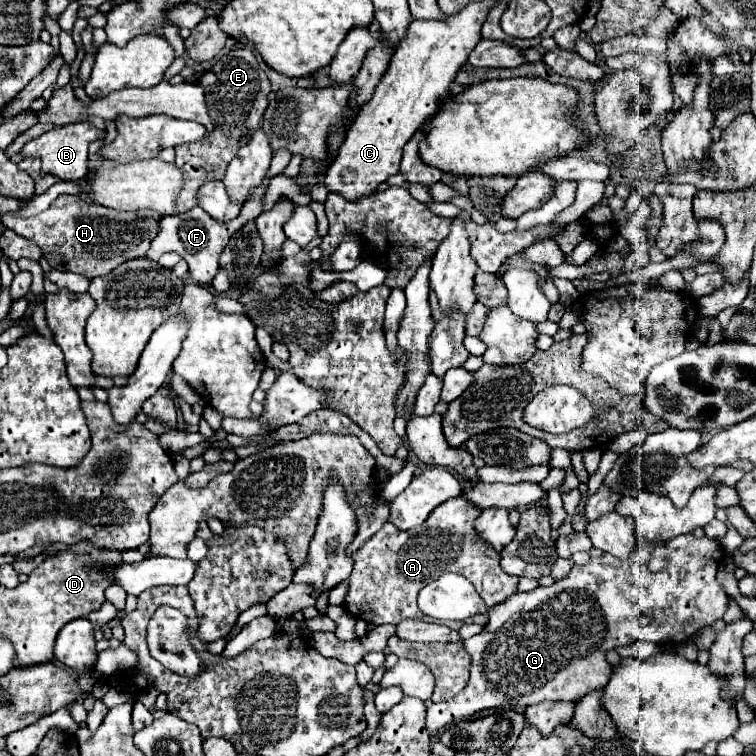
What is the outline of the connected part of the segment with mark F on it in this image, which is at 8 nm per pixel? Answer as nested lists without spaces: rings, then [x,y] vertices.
[[[266,176],[262,180],[262,184],[256,188],[258,192],[254,192],[252,200],[248,200],[242,207],[240,214],[236,220],[232,222],[216,222],[216,218],[212,220],[212,216],[208,212],[204,212],[200,206],[194,206],[192,210],[188,212],[182,212],[182,214],[176,214],[176,216],[164,216],[162,218],[162,230],[158,232],[158,236],[152,240],[148,252],[144,254],[144,258],[148,260],[158,260],[160,254],[164,252],[178,252],[186,262],[188,262],[188,268],[190,268],[190,276],[194,282],[198,284],[210,284],[212,278],[216,276],[216,270],[218,270],[218,258],[220,258],[220,252],[224,250],[224,246],[228,244],[230,236],[240,230],[248,220],[254,220],[260,212],[262,212],[262,206],[264,206],[264,194],[268,190],[268,182],[270,178]]]

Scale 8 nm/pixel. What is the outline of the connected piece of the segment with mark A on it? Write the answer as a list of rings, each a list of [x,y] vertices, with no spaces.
[[[464,496],[442,502],[432,514],[424,520],[422,526],[412,530],[396,530],[390,522],[386,522],[356,554],[354,554],[354,570],[350,574],[350,588],[344,598],[344,606],[356,618],[366,620],[368,624],[398,624],[402,620],[424,620],[416,604],[416,596],[420,588],[432,582],[436,576],[444,572],[458,572],[466,576],[484,602],[494,606],[510,598],[516,588],[516,576],[508,576],[500,568],[500,552],[486,546],[476,534],[474,520],[480,516],[480,508],[468,504]]]

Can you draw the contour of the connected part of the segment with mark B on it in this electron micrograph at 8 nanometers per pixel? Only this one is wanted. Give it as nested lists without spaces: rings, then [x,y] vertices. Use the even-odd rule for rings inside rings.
[[[74,122],[62,128],[54,128],[44,132],[42,136],[24,144],[24,156],[40,156],[42,158],[42,174],[54,174],[62,180],[82,180],[88,174],[88,146],[96,140],[102,140],[106,130],[94,128],[90,122]]]

